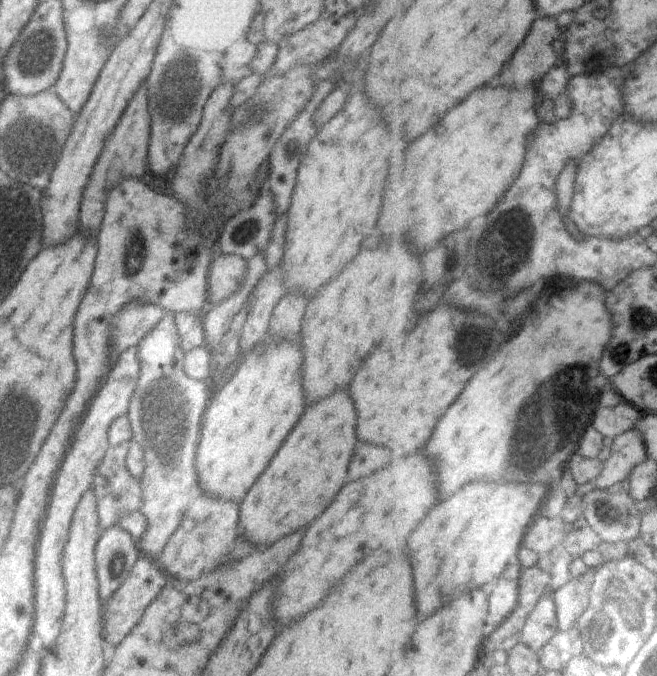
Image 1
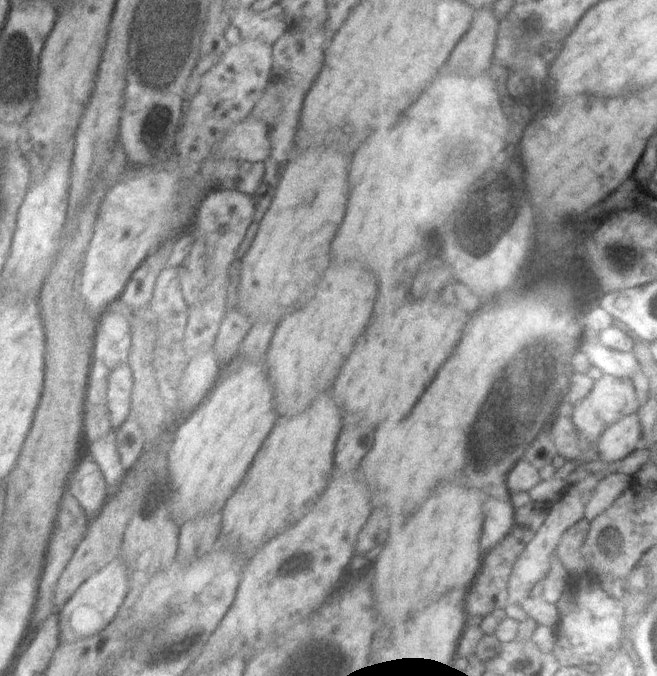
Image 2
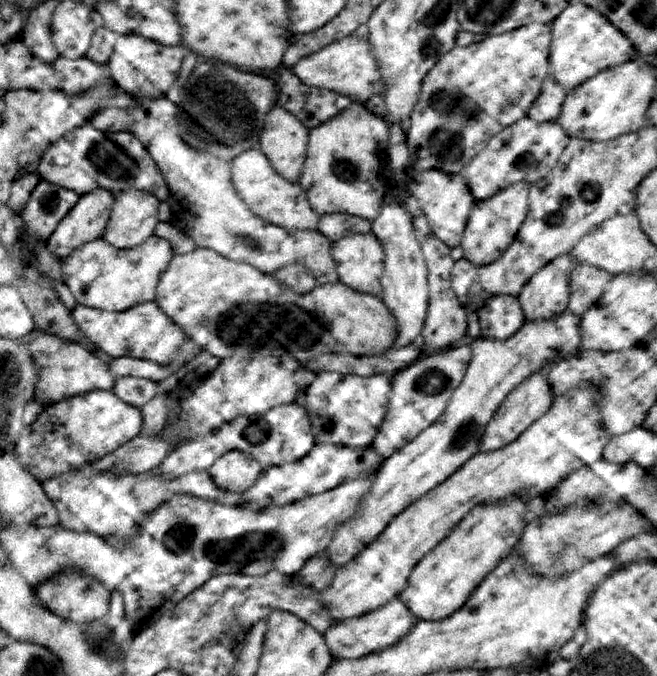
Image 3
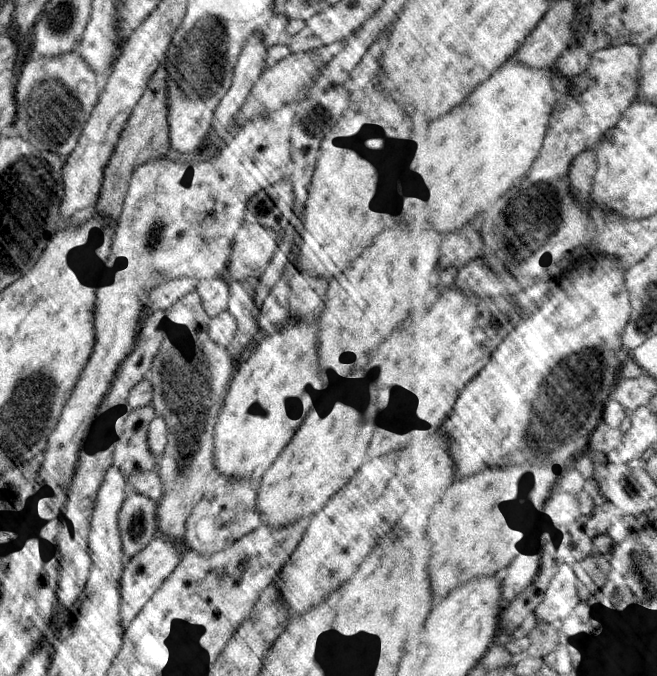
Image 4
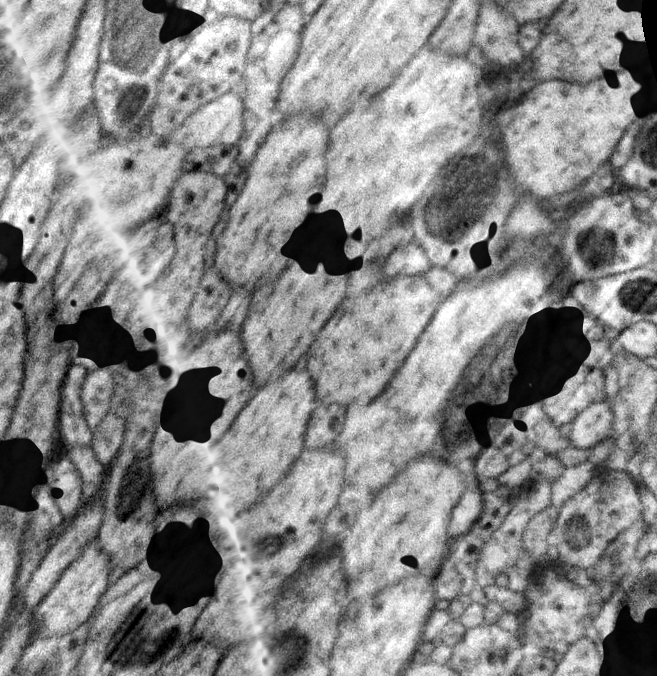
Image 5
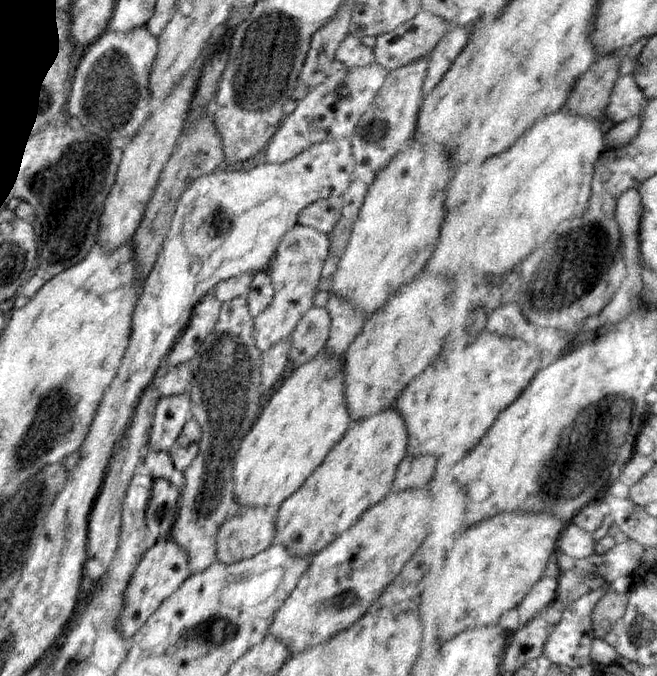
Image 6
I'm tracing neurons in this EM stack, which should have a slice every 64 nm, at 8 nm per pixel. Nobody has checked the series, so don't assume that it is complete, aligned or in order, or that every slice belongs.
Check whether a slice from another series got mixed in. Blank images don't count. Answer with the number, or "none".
3

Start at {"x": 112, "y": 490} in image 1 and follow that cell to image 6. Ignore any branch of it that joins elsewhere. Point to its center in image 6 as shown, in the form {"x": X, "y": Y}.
{"x": 170, "y": 414}

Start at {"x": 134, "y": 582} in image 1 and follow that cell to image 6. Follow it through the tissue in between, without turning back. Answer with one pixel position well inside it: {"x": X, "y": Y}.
{"x": 165, "y": 567}

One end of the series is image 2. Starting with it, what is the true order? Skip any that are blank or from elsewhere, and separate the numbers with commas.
2, 5, 6, 4, 1

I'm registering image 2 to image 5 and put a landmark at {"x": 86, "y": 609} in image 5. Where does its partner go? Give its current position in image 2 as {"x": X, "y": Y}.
{"x": 112, "y": 609}

